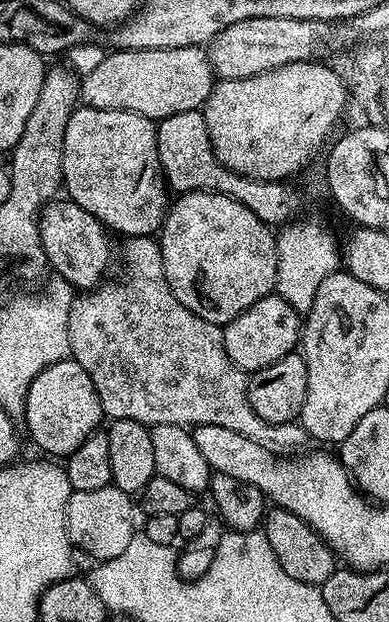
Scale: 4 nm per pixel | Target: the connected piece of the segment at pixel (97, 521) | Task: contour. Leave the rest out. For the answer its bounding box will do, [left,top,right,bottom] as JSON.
[65,484,137,562]

